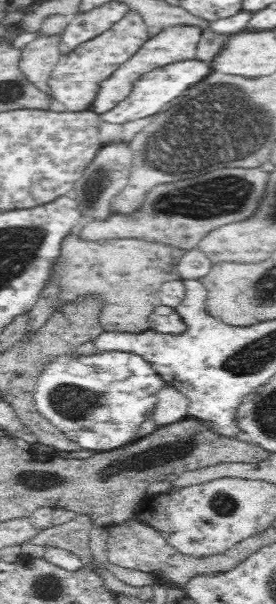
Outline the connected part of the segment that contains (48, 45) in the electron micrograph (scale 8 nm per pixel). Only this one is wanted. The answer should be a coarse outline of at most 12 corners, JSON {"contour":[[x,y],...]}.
{"contour":[[60,35],[20,49],[20,73],[45,93],[61,56]]}

